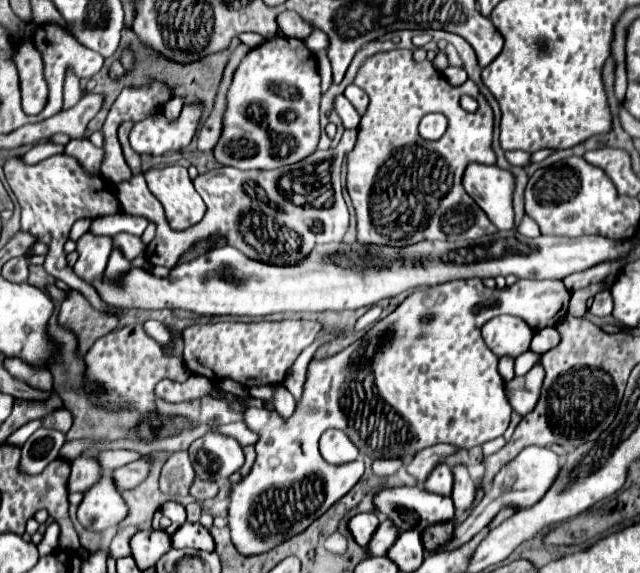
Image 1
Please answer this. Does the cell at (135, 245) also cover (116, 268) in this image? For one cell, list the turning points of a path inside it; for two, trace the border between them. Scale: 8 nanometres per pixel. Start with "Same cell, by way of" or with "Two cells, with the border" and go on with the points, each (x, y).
Two cells, with the border (114, 248), (120, 248), (123, 251), (123, 254), (126, 255), (126, 257), (131, 261)

